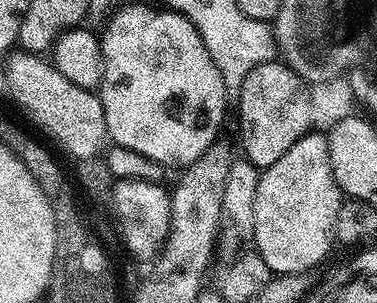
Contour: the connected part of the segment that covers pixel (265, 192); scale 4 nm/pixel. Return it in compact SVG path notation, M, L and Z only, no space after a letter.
M310 130L306 136L299 138L279 162L264 169L258 178L258 189L255 191L254 228L252 243L255 252L267 262L273 274L279 276L295 276L312 273L316 264L321 264L335 248L335 218L339 214L339 206L343 203L343 193L335 182L335 174L331 170L331 154L329 141L317 130Z

